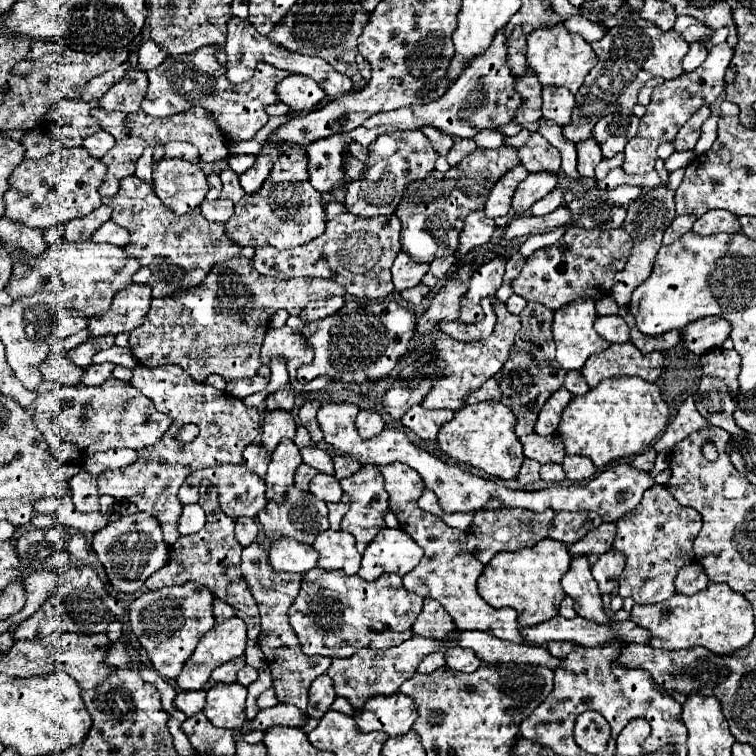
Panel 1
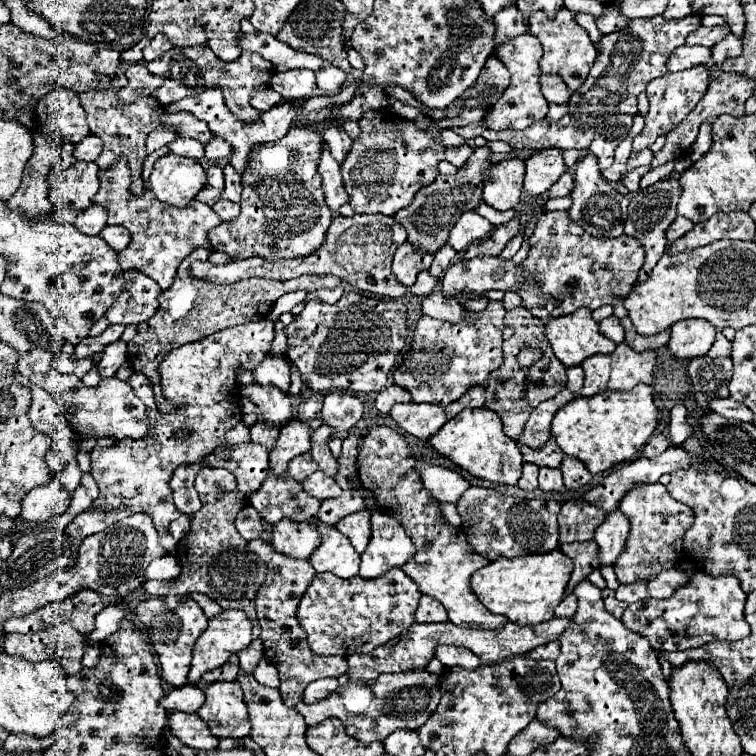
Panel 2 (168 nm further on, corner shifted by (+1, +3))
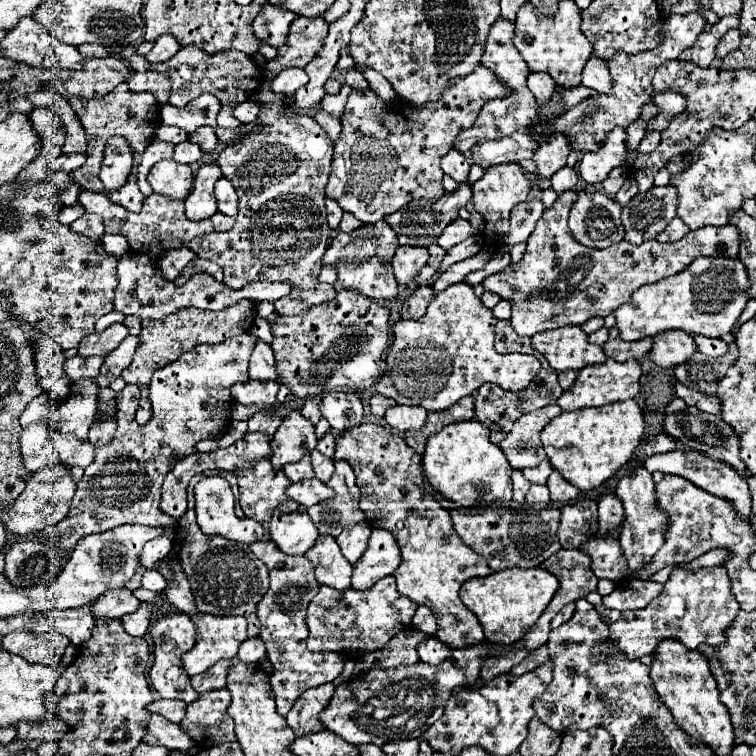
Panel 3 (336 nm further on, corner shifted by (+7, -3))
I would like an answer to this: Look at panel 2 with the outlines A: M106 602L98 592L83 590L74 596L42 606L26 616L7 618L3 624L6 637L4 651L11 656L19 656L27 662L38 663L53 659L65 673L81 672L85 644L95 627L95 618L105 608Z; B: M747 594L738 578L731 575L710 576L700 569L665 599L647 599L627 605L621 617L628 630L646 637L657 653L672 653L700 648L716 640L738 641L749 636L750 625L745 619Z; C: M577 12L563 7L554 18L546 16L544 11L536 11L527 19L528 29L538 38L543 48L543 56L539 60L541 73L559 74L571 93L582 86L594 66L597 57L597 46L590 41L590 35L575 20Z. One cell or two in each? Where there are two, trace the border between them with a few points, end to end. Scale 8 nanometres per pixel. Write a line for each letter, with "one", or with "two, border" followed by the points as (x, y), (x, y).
A: two, border (6, 633), (35, 632), (50, 625), (68, 624), (72, 625), (87, 638)
B: one
C: one

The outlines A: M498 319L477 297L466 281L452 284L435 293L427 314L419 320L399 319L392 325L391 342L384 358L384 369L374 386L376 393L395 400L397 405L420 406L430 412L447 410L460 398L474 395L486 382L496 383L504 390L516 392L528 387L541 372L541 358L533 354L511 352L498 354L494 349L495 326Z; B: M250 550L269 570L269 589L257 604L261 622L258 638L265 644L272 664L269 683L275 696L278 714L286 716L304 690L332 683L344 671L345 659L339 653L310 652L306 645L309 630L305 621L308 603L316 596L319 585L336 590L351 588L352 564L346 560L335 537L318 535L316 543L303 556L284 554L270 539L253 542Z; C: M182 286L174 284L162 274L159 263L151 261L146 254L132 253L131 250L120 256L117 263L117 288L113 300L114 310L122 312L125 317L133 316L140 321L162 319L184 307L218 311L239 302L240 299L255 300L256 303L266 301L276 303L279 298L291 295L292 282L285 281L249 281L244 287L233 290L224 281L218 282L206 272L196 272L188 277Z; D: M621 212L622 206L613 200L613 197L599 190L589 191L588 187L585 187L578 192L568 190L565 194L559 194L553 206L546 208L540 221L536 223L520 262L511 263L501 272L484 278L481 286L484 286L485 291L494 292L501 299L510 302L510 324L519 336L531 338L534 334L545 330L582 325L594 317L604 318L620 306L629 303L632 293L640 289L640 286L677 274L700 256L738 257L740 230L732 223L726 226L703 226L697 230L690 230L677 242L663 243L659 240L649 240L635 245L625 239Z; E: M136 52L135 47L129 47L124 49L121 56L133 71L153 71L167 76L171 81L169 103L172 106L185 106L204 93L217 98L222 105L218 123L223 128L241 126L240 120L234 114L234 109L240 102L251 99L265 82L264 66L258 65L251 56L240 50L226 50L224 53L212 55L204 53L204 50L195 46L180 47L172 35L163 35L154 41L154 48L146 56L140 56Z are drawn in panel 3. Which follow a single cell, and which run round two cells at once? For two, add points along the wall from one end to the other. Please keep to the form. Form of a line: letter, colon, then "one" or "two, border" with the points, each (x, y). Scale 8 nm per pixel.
A: one
B: two, border (305, 554), (305, 557), (313, 565), (313, 574), (319, 584)
C: one
D: two, border (577, 192), (567, 218), (571, 234), (584, 245), (597, 248), (605, 248), (624, 239)
E: two, border (181, 47), (161, 62), (148, 62), (145, 56)

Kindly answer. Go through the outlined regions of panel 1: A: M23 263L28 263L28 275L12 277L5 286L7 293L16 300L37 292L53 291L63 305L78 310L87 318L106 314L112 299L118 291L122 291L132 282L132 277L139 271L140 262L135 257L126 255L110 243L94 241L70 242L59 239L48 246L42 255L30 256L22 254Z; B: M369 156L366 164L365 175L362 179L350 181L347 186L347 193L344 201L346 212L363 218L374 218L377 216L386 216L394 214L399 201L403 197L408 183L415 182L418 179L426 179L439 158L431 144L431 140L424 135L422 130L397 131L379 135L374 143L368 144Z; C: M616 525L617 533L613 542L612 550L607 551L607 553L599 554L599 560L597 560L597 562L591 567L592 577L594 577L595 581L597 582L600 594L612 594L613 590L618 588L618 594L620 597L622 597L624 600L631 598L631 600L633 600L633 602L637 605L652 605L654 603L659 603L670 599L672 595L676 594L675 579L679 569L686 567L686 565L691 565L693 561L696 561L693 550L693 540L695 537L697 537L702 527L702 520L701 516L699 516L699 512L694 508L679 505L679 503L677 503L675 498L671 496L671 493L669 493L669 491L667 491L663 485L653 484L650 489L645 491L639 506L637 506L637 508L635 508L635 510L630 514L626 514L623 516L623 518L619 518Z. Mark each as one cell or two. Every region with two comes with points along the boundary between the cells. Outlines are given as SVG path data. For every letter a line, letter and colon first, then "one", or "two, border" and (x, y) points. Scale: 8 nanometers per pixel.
A: one
B: one
C: two, border (612, 550), (617, 551), (624, 561), (621, 574), (617, 580), (618, 587)

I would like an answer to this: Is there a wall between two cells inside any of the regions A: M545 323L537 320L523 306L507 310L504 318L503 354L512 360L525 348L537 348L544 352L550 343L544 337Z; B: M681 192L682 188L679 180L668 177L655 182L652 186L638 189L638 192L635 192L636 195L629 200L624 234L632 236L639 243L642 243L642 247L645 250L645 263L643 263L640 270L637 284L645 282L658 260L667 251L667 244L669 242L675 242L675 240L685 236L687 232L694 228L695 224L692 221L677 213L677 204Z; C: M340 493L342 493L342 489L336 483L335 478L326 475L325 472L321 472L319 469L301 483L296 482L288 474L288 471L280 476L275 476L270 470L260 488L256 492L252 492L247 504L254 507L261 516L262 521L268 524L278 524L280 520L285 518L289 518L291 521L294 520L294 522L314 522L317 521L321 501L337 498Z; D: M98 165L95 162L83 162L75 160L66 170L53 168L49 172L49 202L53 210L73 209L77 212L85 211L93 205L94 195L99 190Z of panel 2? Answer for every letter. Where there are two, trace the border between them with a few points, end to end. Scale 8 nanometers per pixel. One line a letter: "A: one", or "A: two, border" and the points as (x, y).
A: one
B: two, border (679, 215), (665, 230), (664, 237), (668, 242)
C: two, border (301, 483), (301, 487), (309, 495), (321, 500)
D: one

